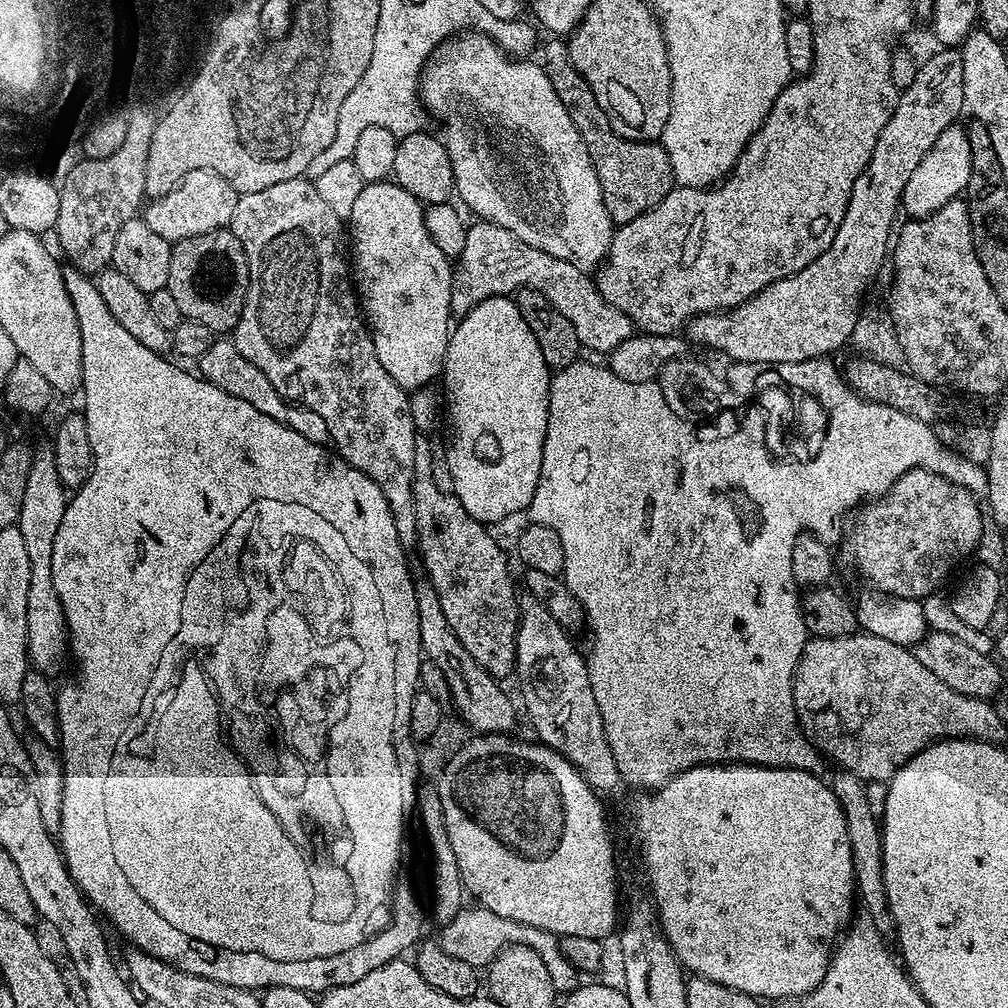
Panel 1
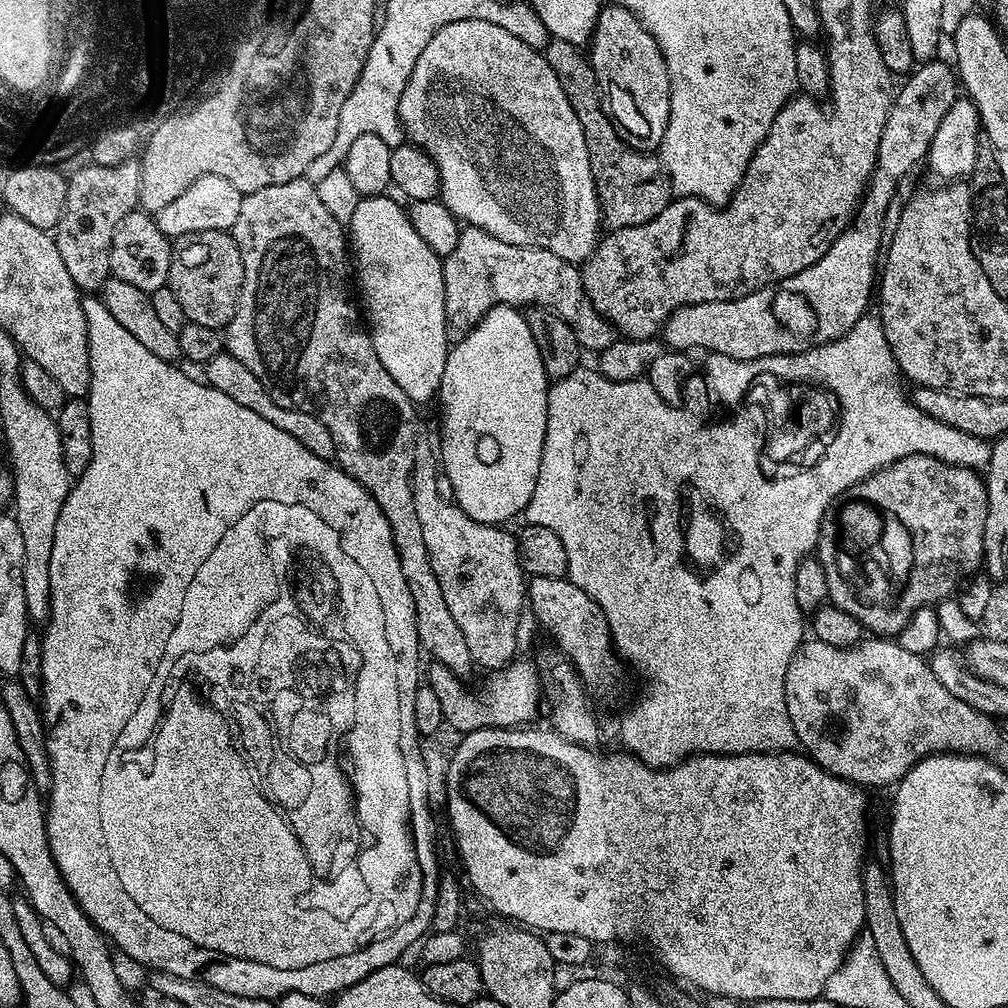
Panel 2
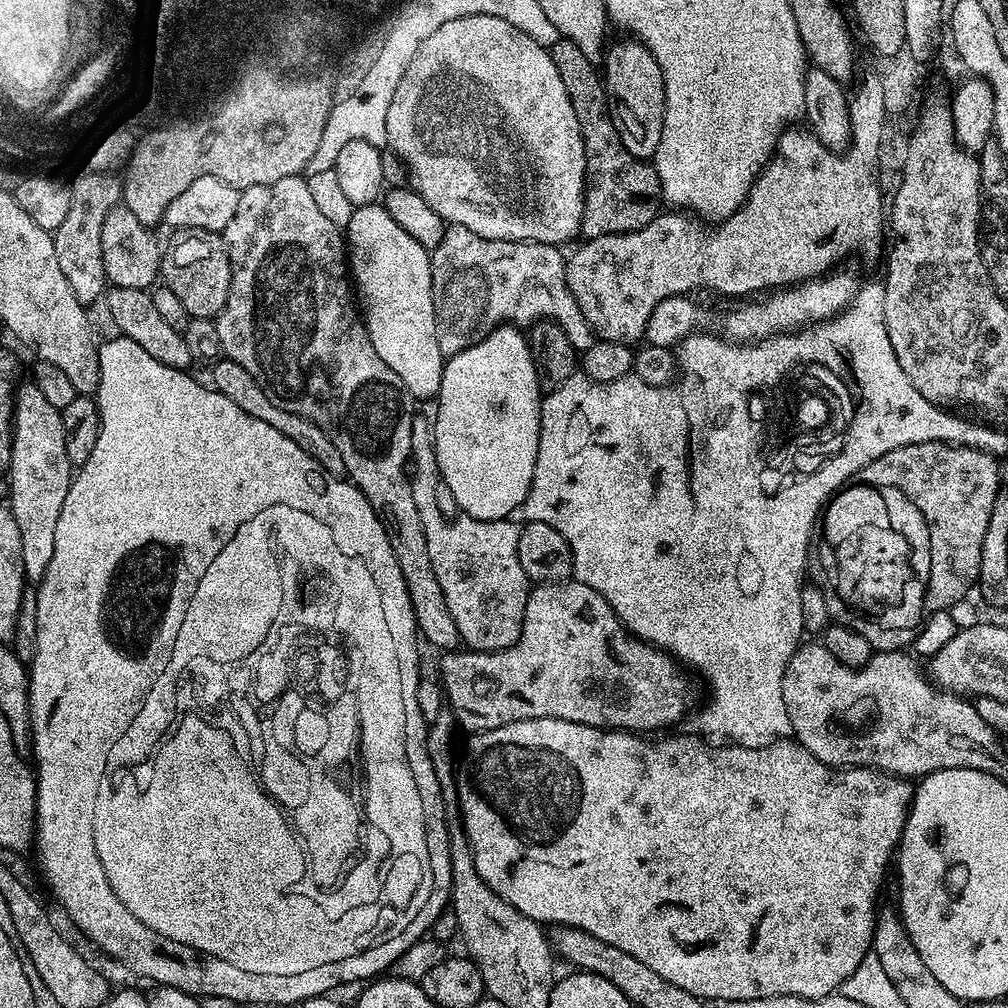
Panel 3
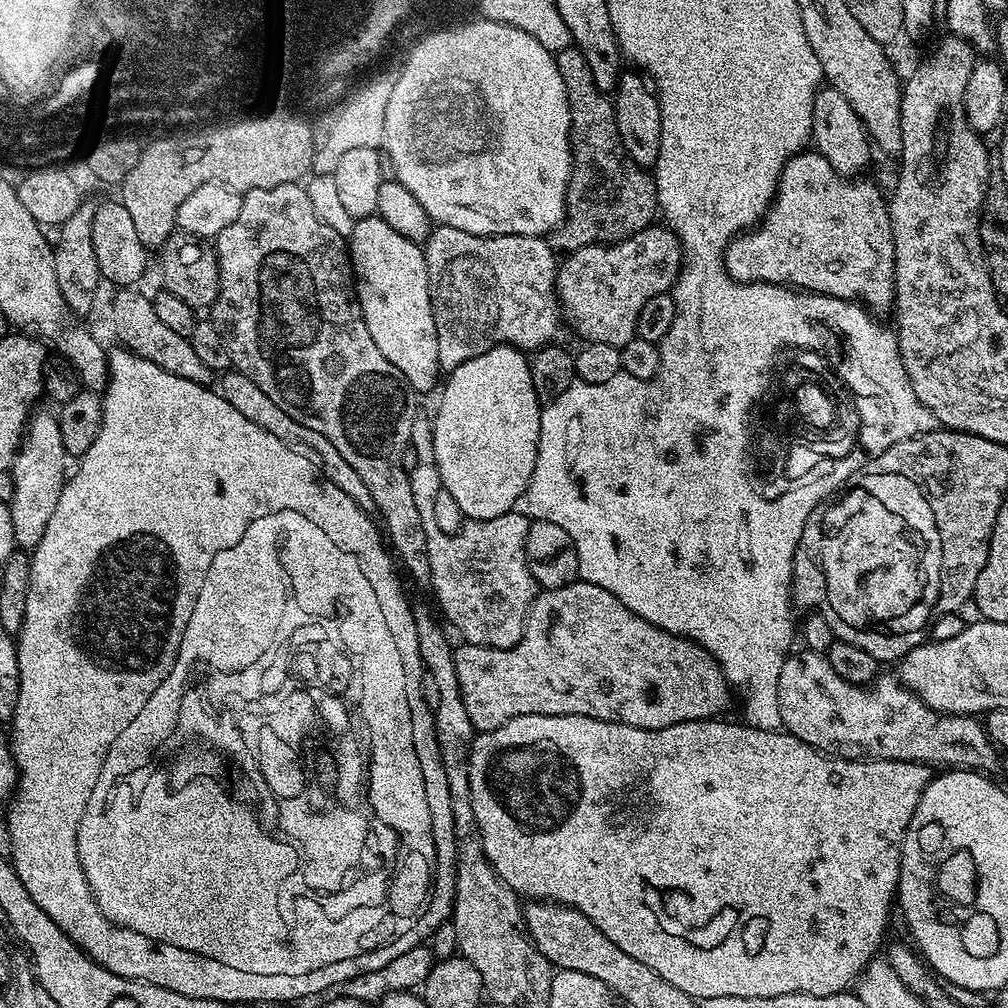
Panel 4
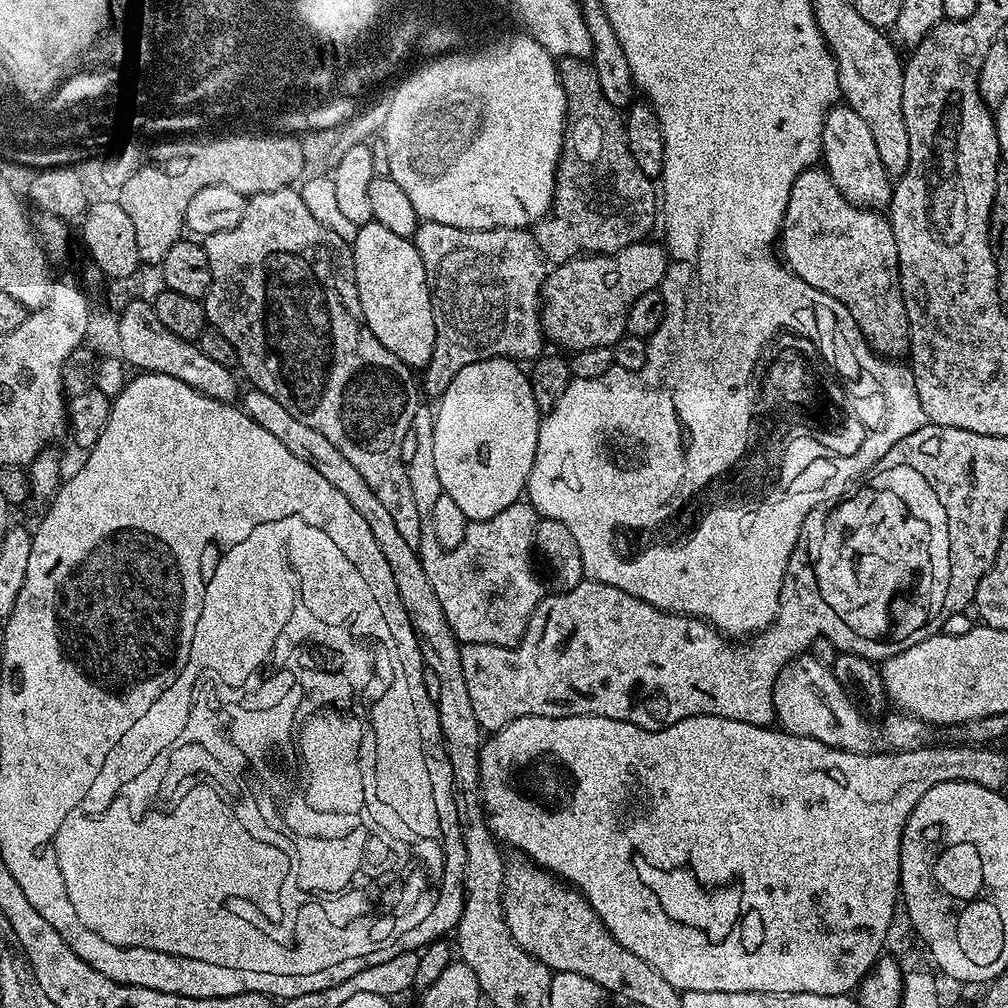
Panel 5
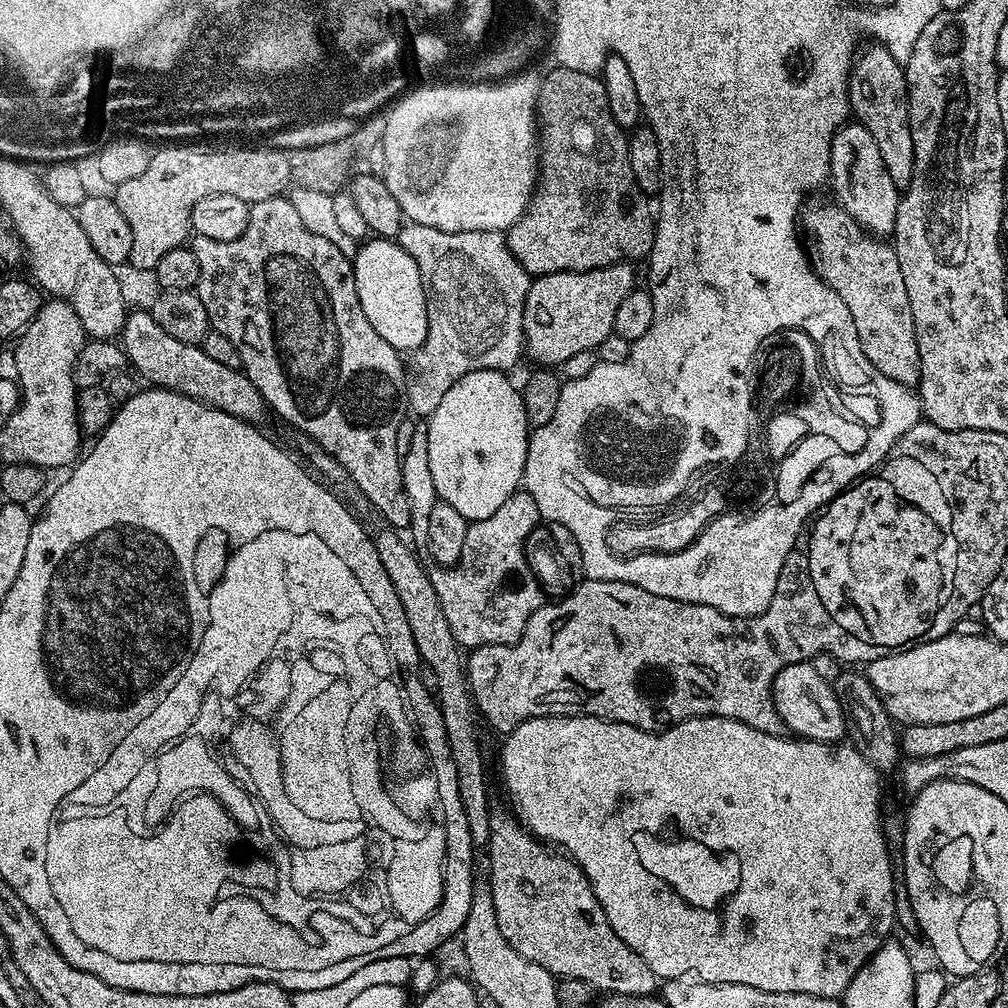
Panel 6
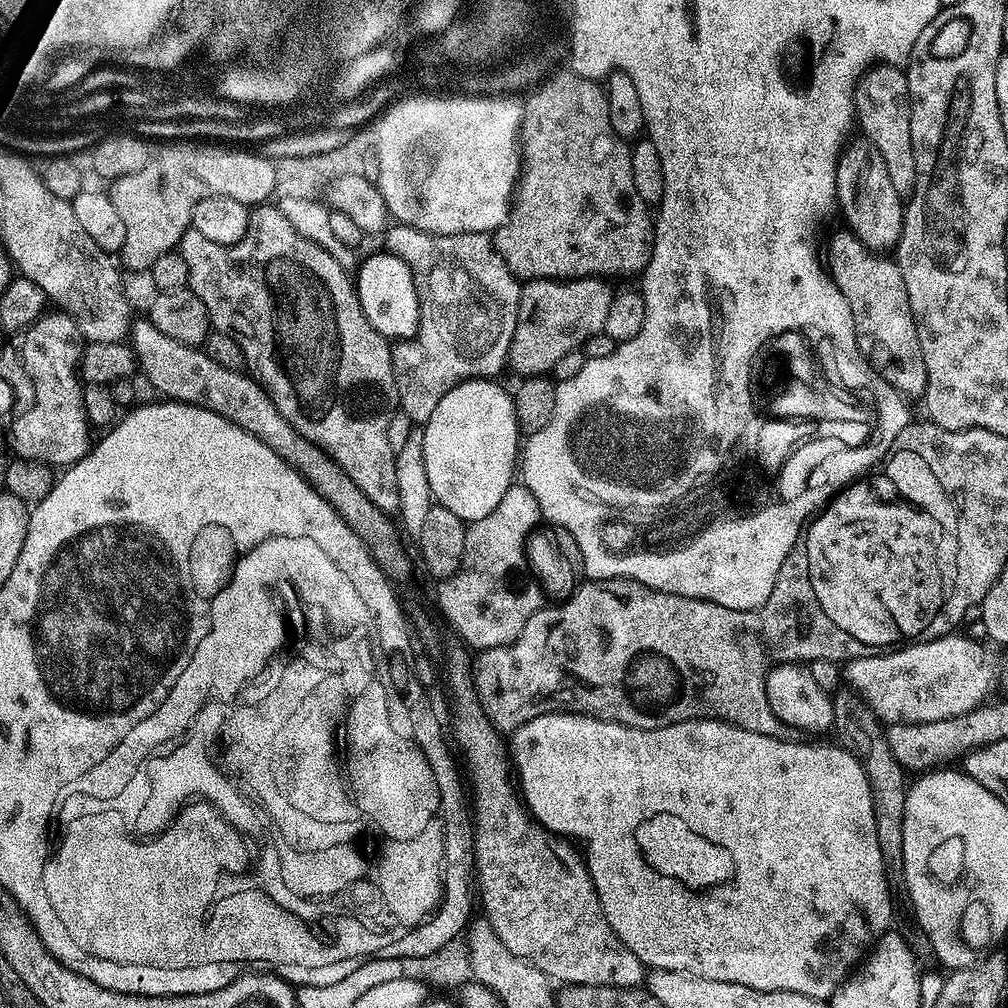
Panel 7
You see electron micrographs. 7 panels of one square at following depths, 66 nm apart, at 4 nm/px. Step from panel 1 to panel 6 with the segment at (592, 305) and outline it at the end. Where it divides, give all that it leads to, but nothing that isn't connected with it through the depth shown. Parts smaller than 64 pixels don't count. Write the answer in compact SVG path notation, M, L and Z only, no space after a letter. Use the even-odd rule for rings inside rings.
M404 222L394 239L406 254L410 254L410 258L414 258L420 271L424 294L428 298L428 333L422 346L411 353L407 361L402 393L407 411L409 408L414 415L427 418L434 414L434 410L438 410L446 390L450 390L450 386L454 386L454 382L466 374L487 368L509 370L515 366L516 359L524 352L524 303L530 273L512 257L503 231L451 232L438 230L434 226Z

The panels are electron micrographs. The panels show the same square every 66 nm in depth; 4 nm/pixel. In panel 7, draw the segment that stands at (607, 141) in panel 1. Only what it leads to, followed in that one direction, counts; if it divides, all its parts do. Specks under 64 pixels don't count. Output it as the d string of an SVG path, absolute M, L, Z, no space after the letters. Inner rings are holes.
M608 146L604 150L610 150L610 154L602 156L588 156L588 160L582 160L580 166L576 166L576 158L568 154L568 166L522 166L518 177L518 187L514 192L514 199L508 210L508 219L504 225L496 229L494 233L494 243L496 252L506 262L506 266L521 281L530 280L585 280L588 276L597 278L613 278L612 276L632 276L643 273L648 260L652 256L652 241L654 239L654 216L650 211L650 206L638 194L634 187L634 170L632 169L632 153L629 147Z

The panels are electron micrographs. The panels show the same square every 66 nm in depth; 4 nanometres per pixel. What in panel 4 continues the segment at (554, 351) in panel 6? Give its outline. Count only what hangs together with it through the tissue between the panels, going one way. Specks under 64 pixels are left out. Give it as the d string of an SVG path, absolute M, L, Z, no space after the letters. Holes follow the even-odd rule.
M656 227L644 228L618 244L591 244L563 257L556 269L556 299L560 301L563 315L567 317L567 327L569 324L581 336L581 341L622 349L637 337L638 313L642 311L642 306L646 306L650 298L668 292L675 284L682 263L680 240L667 227Z

